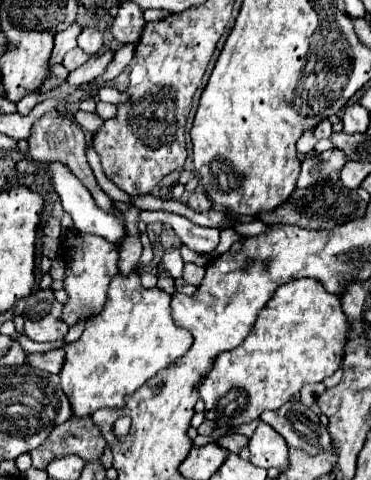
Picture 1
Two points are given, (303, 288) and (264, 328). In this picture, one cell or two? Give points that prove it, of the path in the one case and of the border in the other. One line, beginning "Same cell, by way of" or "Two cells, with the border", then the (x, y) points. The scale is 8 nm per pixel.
Same cell, by way of (275, 325)

